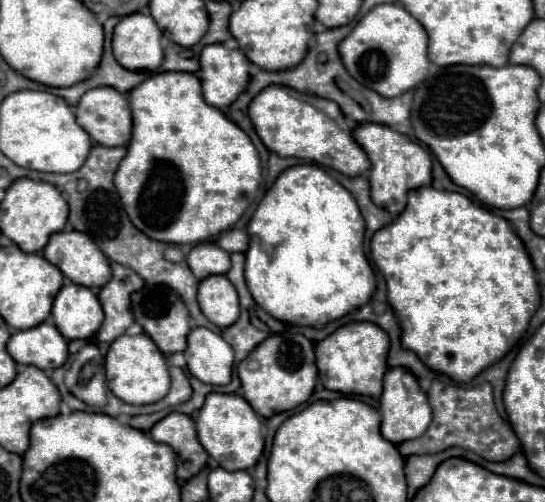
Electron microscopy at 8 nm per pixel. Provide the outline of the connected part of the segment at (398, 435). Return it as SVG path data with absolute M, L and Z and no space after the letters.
M392 367L386 371L384 393L380 397L380 413L382 413L382 435L398 445L408 439L416 439L426 431L432 421L432 409L426 401L426 393L420 389L418 379L406 367Z

